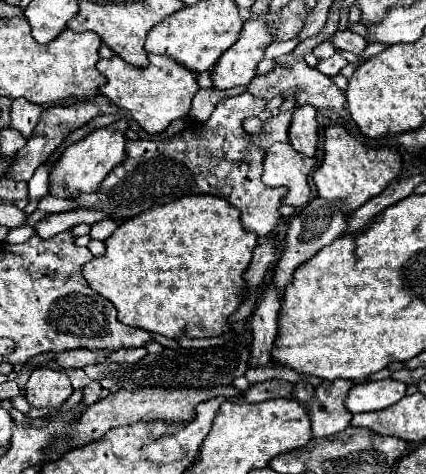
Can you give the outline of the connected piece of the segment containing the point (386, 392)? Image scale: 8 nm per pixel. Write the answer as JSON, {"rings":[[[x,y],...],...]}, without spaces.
{"rings":[[[383,378],[383,380],[373,380],[365,384],[355,384],[349,390],[349,396],[345,400],[349,412],[375,412],[375,410],[385,410],[399,402],[405,396],[407,386],[399,380],[393,378]]]}

